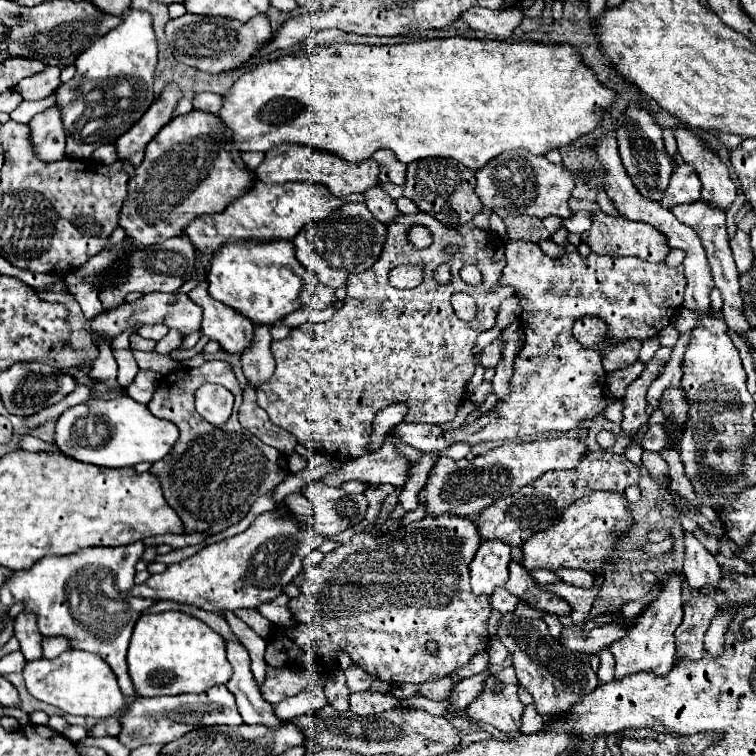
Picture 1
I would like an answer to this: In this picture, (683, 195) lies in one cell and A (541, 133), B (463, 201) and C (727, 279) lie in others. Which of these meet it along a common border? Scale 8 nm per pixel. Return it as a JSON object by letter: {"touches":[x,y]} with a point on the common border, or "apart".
{"A":"apart","B":"apart","C":{"touches":[685,203]}}

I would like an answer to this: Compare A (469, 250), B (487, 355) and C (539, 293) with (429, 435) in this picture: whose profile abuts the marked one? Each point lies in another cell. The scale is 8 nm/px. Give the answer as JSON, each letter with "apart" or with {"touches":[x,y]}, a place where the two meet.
{"A":{"touches":[420,421]},"B":"apart","C":{"touches":[444,438]}}

